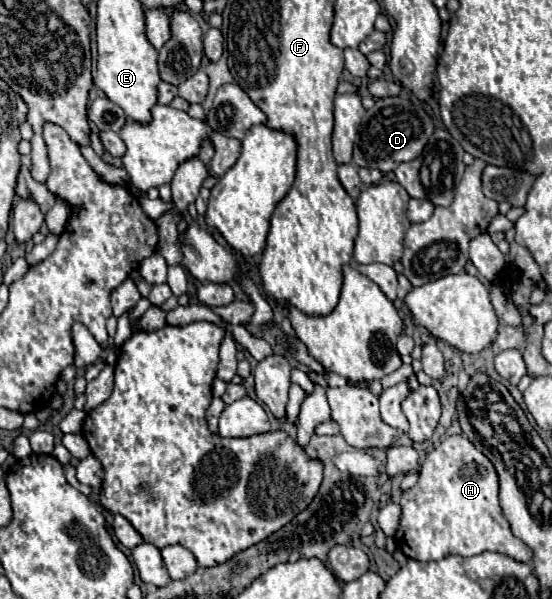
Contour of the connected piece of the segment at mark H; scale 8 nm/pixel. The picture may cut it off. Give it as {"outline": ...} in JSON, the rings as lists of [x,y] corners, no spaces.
{"outline":[[[449,436],[427,454],[417,484],[403,492],[403,514],[395,542],[407,558],[419,562],[441,560],[449,554],[475,556],[487,550],[529,562],[529,548],[511,534],[497,494],[499,484],[493,464],[465,436]]]}

